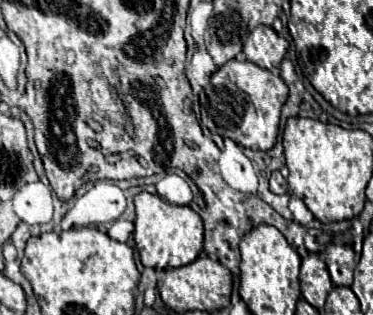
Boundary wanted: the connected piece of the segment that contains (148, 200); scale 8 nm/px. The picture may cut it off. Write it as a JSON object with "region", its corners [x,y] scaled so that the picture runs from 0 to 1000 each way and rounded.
{"region":[[[391,606],[359,625],[359,651],[365,651],[359,759],[386,848],[408,848],[408,854],[488,848],[531,822],[542,797],[542,752],[547,752],[547,714],[531,676],[520,676],[504,651],[493,657],[461,651],[434,638],[424,619]]]}

